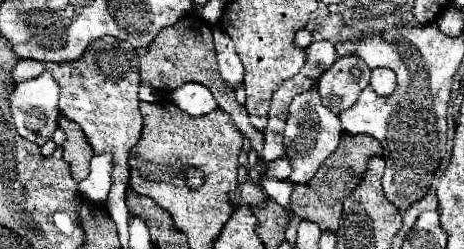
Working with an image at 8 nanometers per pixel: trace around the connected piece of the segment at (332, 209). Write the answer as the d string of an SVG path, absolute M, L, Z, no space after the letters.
M344 132L340 138L340 146L318 168L318 174L310 180L310 184L296 184L294 186L294 192L290 198L292 210L302 220L316 222L322 230L336 232L338 224L340 224L340 216L342 216L342 202L348 198L348 194L352 194L352 190L364 178L366 168L368 168L368 160L372 156L382 156L382 144L376 138L366 136L366 134L354 136L354 134Z

